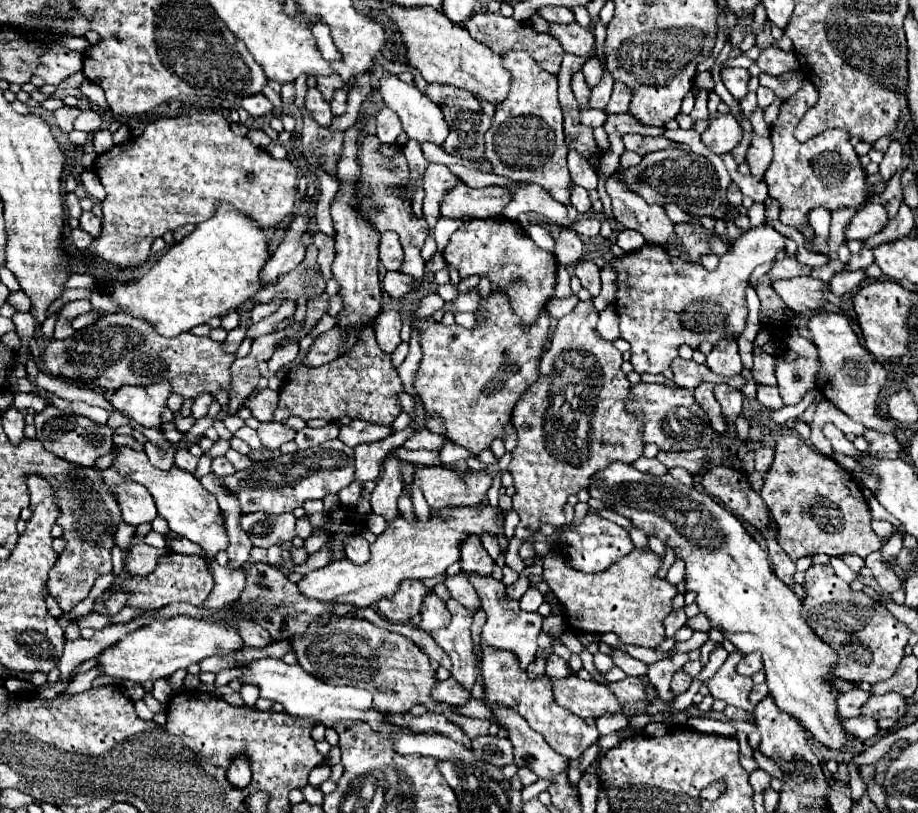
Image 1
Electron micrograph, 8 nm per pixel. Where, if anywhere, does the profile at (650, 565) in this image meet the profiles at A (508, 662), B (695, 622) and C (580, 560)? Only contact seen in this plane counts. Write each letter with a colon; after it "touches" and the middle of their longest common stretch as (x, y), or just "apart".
A: apart
B: apart
C: touches (589, 572)

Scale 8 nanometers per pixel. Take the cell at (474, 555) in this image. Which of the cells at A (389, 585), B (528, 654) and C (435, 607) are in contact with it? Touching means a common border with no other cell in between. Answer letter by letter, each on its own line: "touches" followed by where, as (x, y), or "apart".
A: touches (463, 542)
B: touches (478, 574)
C: apart

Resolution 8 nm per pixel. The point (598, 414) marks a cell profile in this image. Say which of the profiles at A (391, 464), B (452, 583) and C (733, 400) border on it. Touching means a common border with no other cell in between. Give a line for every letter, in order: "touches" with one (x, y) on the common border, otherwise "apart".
A: apart
B: apart
C: apart

